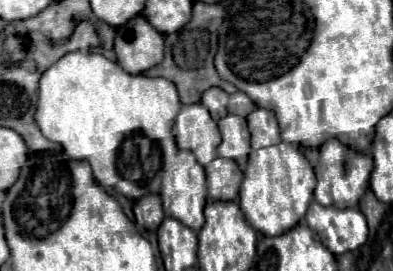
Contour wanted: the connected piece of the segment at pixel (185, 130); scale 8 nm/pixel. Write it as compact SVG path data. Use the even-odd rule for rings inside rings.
M202 104L182 106L174 122L174 138L180 150L190 150L204 166L216 158L216 148L222 138L216 122Z

